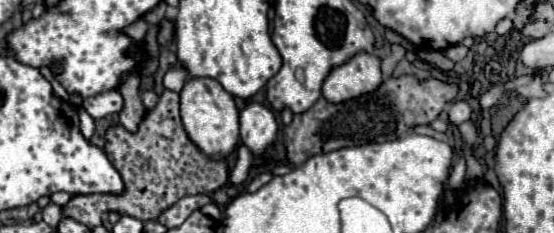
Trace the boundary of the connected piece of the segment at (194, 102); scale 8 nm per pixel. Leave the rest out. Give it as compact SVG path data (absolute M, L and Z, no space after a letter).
M190 78L180 90L180 116L190 140L212 158L226 158L238 146L238 106L214 78Z

